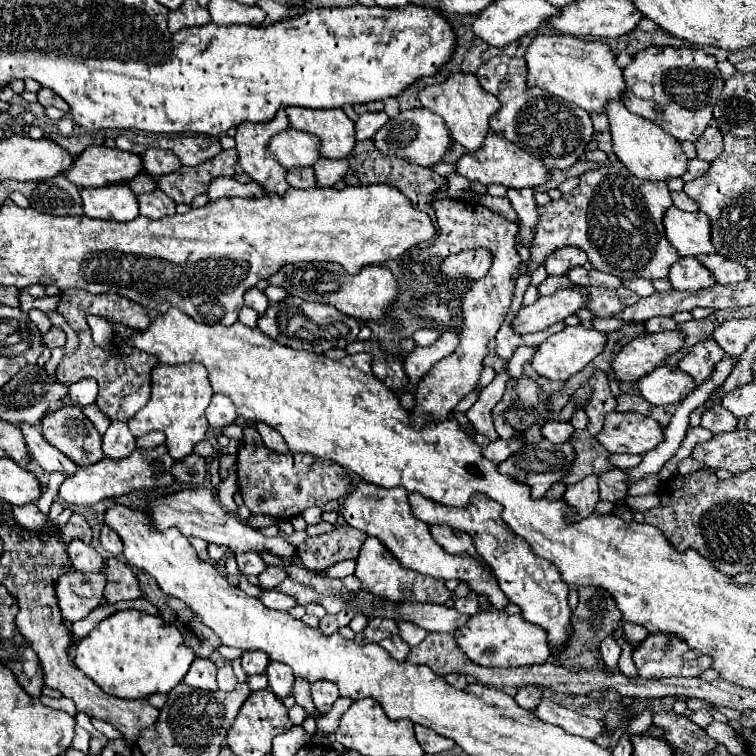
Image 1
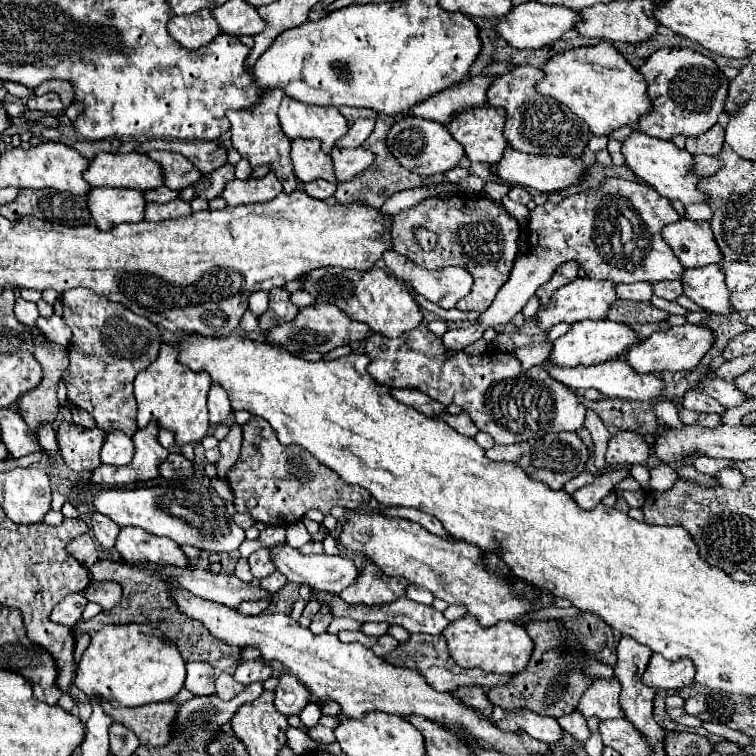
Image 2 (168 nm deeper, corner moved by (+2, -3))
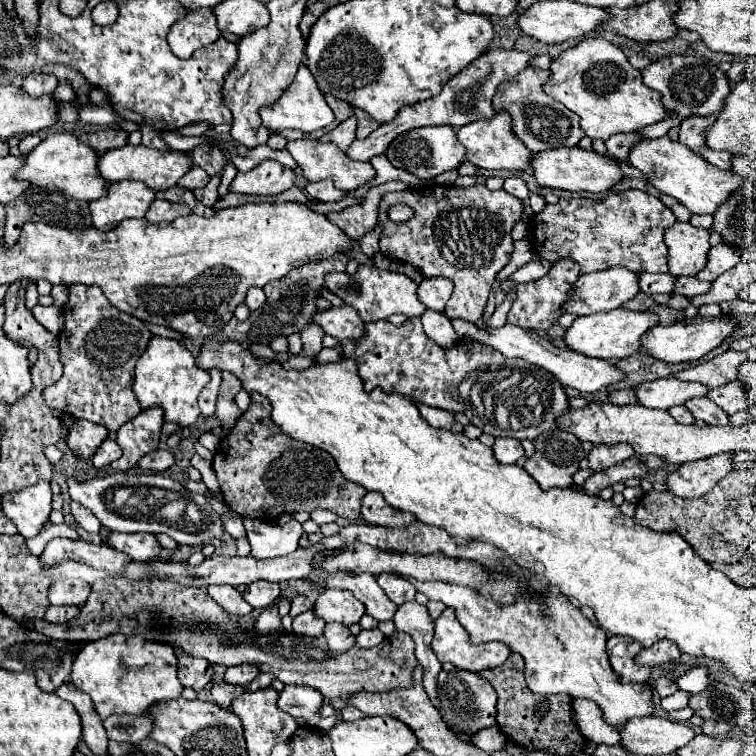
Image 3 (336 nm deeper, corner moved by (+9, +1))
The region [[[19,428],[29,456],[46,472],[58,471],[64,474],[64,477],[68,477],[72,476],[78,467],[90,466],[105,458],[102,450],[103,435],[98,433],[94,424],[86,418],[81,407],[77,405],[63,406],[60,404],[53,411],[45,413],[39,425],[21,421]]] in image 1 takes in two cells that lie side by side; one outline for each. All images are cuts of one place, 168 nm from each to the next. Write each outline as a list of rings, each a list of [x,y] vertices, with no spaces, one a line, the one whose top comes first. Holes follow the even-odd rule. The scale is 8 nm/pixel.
[[[60,404],[53,411],[45,413],[40,425],[44,439],[60,450],[62,454],[65,454],[76,466],[83,468],[84,466],[96,464],[96,462],[100,462],[105,458],[102,450],[103,435],[98,433],[94,424],[82,413],[81,407]]]
[[[21,421],[19,428],[25,440],[25,449],[42,469],[49,473],[58,471],[64,474],[64,477],[72,476],[72,473],[76,472],[78,466],[44,439],[40,424],[33,425]]]

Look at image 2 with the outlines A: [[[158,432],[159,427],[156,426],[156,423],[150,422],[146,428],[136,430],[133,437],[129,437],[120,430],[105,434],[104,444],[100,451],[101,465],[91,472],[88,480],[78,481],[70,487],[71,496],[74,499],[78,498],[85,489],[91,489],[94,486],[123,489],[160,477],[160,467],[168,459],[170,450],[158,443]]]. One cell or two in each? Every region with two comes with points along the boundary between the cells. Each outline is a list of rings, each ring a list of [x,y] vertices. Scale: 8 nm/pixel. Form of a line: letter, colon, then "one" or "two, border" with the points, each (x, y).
A: two, border (131, 437), (134, 452), (128, 464), (101, 464)

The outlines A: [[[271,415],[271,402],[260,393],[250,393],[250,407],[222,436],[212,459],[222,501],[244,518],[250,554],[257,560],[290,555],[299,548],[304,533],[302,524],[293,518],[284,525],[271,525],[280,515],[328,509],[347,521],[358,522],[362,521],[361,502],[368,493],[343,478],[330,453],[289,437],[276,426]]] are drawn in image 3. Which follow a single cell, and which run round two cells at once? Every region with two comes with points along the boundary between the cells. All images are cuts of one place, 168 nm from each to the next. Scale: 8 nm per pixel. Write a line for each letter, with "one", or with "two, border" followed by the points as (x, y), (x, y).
A: two, border (244, 518), (259, 518), (270, 523)

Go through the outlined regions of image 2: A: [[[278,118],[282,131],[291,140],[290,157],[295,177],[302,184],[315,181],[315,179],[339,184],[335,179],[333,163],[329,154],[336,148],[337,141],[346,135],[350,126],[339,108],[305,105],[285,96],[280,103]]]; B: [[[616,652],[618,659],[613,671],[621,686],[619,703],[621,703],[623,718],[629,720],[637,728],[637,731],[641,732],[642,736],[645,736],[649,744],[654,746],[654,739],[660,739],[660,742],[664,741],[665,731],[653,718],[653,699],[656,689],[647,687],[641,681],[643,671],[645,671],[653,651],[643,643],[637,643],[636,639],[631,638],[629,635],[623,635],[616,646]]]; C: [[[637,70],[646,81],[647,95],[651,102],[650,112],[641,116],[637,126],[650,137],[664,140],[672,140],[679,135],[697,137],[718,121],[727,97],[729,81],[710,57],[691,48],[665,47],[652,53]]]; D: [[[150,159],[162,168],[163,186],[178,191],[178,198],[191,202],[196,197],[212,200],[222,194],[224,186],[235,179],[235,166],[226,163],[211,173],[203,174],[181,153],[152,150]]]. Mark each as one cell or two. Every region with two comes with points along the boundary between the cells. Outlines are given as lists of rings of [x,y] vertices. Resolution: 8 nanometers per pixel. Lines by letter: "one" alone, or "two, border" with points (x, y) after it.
A: two, border (291, 140), (298, 137), (316, 139), (320, 143), (320, 147), (328, 154)
B: one
C: one
D: two, border (203, 176), (191, 185), (177, 190)

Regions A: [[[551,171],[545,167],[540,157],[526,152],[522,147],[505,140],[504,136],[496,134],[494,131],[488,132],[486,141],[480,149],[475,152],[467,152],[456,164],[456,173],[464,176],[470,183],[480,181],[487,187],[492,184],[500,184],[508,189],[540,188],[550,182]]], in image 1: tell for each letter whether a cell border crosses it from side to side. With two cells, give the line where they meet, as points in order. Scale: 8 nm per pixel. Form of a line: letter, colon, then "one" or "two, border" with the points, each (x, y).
A: one

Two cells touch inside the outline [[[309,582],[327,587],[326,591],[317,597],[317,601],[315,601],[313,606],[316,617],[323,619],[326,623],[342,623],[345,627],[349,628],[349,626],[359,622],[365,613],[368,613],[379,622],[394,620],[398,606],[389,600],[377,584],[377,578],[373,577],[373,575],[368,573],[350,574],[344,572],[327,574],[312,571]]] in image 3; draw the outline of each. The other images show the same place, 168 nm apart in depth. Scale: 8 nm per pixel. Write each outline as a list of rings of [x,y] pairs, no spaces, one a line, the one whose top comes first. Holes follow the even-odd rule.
[[[312,571],[309,582],[327,588],[348,590],[354,593],[358,601],[362,601],[366,612],[376,621],[386,622],[394,620],[398,606],[395,605],[381,587],[377,584],[377,578],[368,573],[350,574],[336,572],[327,574]]]
[[[327,588],[317,597],[313,606],[316,617],[326,623],[342,623],[345,627],[359,622],[366,610],[353,592],[343,589]]]

